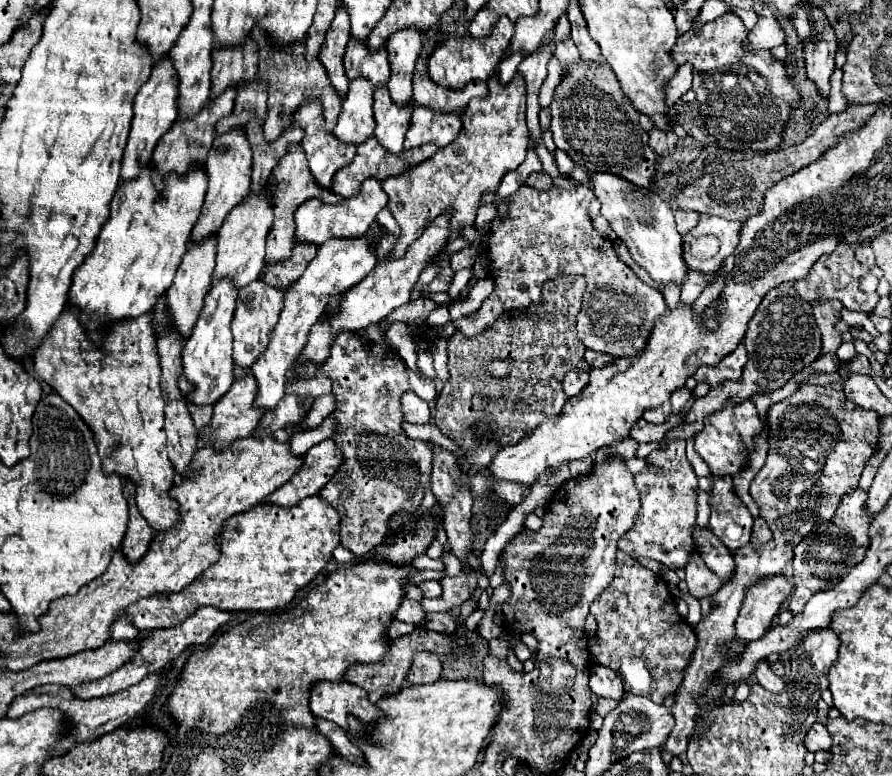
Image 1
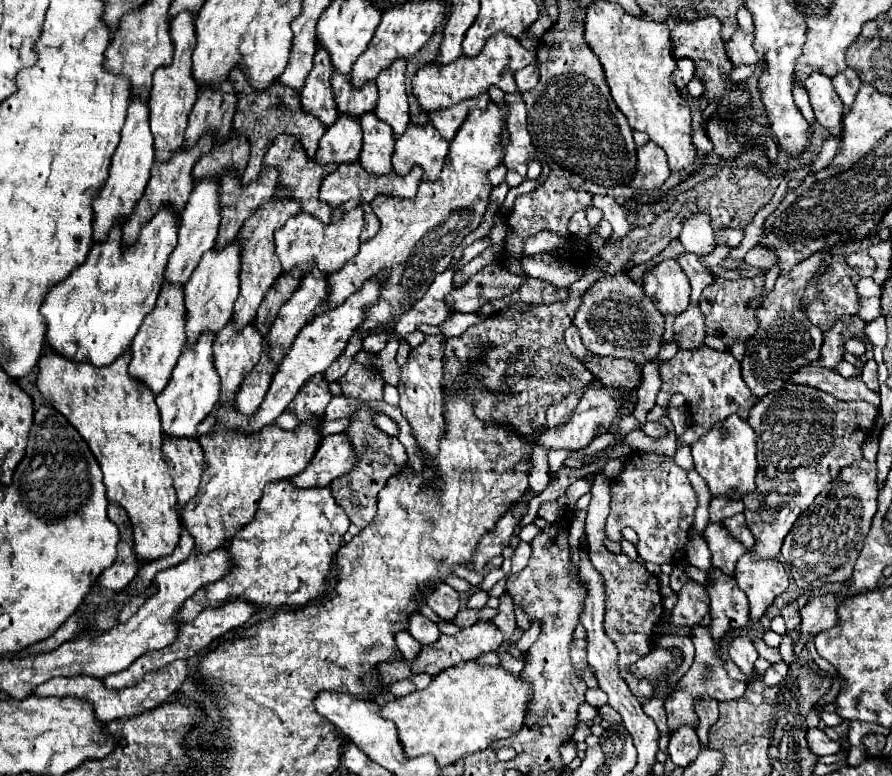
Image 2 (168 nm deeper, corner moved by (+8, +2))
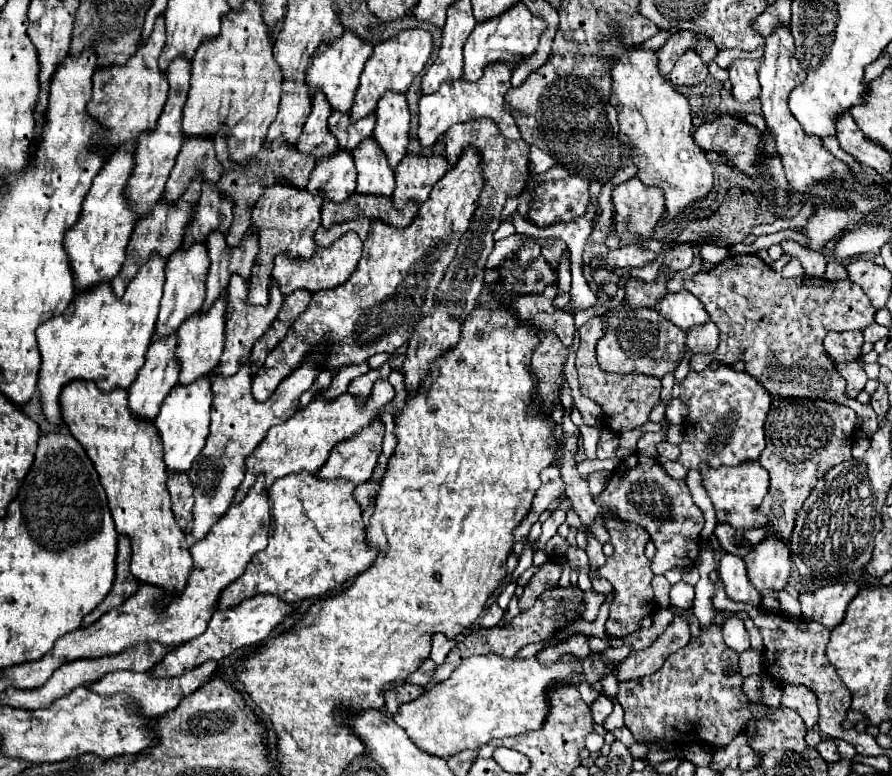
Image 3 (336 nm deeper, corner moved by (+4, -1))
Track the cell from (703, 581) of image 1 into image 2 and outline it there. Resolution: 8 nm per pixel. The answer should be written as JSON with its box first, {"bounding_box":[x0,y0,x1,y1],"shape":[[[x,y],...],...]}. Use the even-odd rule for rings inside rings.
{"bounding_box":[670,580,710,628],"shape":[[[690,580],[678,592],[678,602],[672,610],[670,624],[676,628],[682,628],[682,626],[692,628],[708,614],[708,610],[710,610],[708,606],[710,606],[710,600],[708,600],[706,588],[696,584],[694,580]]]}

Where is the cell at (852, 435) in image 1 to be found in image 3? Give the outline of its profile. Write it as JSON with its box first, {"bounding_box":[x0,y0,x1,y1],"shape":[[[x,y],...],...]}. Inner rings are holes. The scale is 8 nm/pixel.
{"bounding_box":[758,397,856,539],"shape":[[[772,397],[764,429],[766,447],[758,463],[770,473],[770,489],[760,505],[760,513],[768,517],[768,533],[788,539],[794,529],[796,515],[816,487],[818,479],[822,479],[834,465],[850,459],[856,413],[844,405],[822,399]]]}

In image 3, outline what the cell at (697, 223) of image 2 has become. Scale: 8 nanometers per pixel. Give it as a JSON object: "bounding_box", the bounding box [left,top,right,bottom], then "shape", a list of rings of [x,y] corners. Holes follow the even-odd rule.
{"bounding_box":[698,243,730,265],"shape":[[[702,243],[702,245],[698,245],[698,253],[702,255],[704,261],[716,265],[716,263],[722,263],[722,261],[730,255],[730,249],[716,247],[716,245],[712,245],[712,243]]]}

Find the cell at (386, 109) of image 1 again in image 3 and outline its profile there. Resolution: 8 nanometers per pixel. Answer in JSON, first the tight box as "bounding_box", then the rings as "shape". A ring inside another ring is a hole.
{"bounding_box":[354,137,394,195],"shape":[[[374,137],[364,139],[354,151],[354,163],[358,171],[358,193],[386,195],[394,191],[394,171],[388,167],[388,159]]]}

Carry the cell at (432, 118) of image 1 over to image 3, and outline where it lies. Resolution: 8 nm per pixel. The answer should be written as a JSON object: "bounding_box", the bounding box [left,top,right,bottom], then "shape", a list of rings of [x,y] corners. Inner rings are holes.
{"bounding_box":[392,153,448,207],"shape":[[[408,153],[396,165],[396,189],[392,201],[402,207],[406,201],[414,199],[418,203],[426,201],[434,183],[448,171],[448,161],[442,155],[416,155]]]}

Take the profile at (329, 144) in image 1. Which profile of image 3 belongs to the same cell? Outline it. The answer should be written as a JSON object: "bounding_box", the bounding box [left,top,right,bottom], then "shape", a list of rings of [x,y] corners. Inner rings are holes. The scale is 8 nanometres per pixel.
{"bounding_box":[250,181,322,305],"shape":[[[278,181],[272,185],[266,185],[260,199],[256,201],[252,209],[252,227],[258,229],[260,235],[260,253],[254,261],[252,267],[252,277],[250,277],[250,303],[256,305],[256,299],[268,299],[268,283],[270,283],[270,271],[274,257],[278,253],[288,251],[290,255],[300,255],[300,257],[312,257],[318,249],[316,245],[316,229],[322,225],[320,223],[320,207],[322,207],[322,197],[320,191],[310,193],[308,189],[298,189],[290,181]]]}

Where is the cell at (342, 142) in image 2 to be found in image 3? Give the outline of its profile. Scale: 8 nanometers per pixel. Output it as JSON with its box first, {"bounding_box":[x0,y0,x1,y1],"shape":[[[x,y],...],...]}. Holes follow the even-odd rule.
{"bounding_box":[306,149,356,203],"shape":[[[338,149],[324,159],[318,159],[310,181],[306,185],[310,191],[322,191],[324,197],[334,203],[344,201],[356,189],[356,167],[352,159],[352,151]]]}

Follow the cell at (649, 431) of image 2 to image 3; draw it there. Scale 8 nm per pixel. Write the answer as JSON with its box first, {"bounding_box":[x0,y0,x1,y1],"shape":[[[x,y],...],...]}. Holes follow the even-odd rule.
{"bounding_box":[658,441,680,459],"shape":[[[662,441],[660,445],[658,445],[658,453],[660,453],[660,457],[666,457],[666,459],[678,459],[678,455],[680,455],[680,449],[678,449],[678,445],[674,445],[674,443],[670,443],[670,441]]]}

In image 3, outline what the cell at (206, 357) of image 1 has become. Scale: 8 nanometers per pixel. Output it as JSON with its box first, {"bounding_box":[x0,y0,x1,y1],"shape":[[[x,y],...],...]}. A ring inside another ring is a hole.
{"bounding_box":[154,377,214,473],"shape":[[[208,377],[196,379],[196,383],[176,385],[162,401],[162,407],[154,419],[154,425],[158,427],[160,437],[164,441],[164,463],[170,471],[176,471],[176,473],[188,471],[196,455],[202,451],[208,437],[212,401],[214,401],[214,395],[212,395]]]}

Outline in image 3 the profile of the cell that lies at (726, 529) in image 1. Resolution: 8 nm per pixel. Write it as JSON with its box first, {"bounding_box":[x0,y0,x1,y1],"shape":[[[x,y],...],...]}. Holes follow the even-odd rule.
{"bounding_box":[718,553,760,607],"shape":[[[724,553],[720,559],[718,573],[720,573],[720,579],[724,581],[726,595],[732,601],[744,601],[754,607],[760,605],[760,593],[750,585],[742,557],[732,555],[732,553]]]}

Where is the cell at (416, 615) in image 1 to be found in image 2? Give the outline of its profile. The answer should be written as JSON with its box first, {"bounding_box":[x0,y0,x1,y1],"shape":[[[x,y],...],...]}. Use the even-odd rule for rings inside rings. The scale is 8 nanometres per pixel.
{"bounding_box":[408,612,440,646],"shape":[[[414,612],[408,620],[408,632],[422,644],[422,646],[428,646],[428,644],[434,644],[438,638],[440,638],[440,630],[434,622],[430,622],[426,616],[422,616],[420,612]]]}

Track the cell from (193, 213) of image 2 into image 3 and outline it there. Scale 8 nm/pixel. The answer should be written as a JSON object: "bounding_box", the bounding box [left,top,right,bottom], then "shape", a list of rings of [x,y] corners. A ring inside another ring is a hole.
{"bounding_box":[154,241,208,337],"shape":[[[204,241],[192,243],[188,249],[178,247],[166,265],[166,281],[164,281],[164,297],[160,303],[160,313],[156,321],[154,337],[168,335],[180,327],[184,319],[196,313],[206,297],[206,275],[208,275],[208,247]]]}

